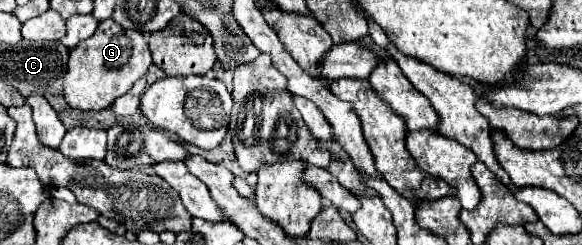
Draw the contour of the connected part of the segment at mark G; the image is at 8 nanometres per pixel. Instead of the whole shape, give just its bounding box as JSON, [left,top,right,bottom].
[63,19,151,111]

